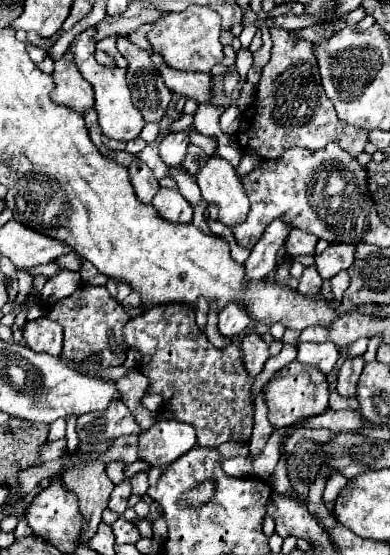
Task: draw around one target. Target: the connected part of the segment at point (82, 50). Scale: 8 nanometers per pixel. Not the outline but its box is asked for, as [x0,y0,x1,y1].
[71,27,145,141]

